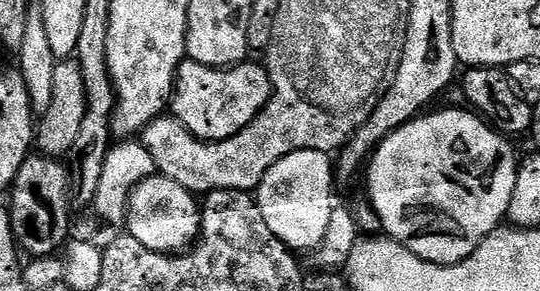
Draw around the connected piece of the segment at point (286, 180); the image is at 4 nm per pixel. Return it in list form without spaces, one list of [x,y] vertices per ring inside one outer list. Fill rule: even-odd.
[[[298,150],[277,160],[257,187],[257,201],[265,224],[269,224],[269,232],[292,252],[314,252],[325,240],[333,209],[331,174],[333,178],[333,158],[328,151]]]

